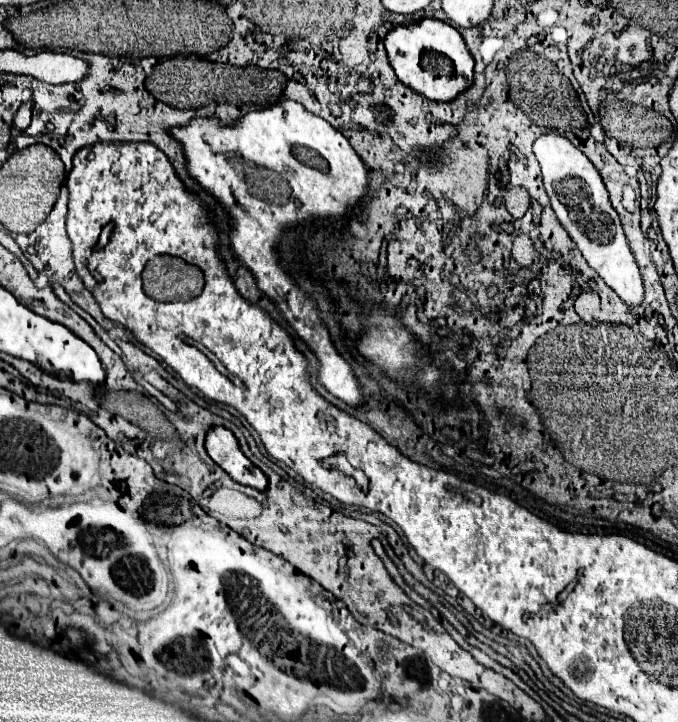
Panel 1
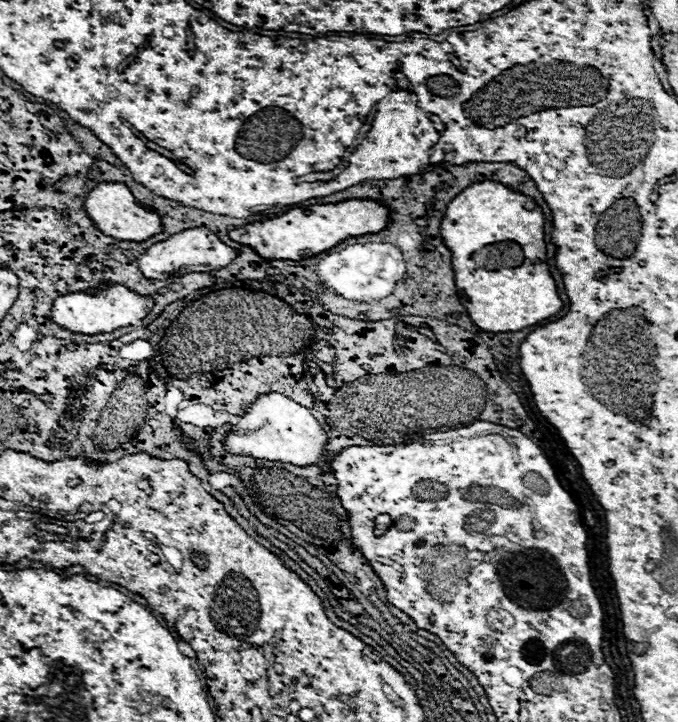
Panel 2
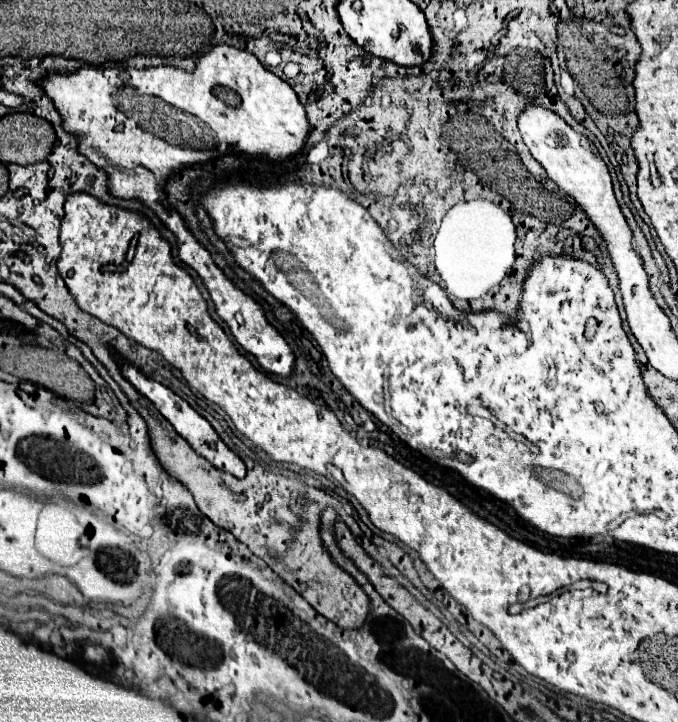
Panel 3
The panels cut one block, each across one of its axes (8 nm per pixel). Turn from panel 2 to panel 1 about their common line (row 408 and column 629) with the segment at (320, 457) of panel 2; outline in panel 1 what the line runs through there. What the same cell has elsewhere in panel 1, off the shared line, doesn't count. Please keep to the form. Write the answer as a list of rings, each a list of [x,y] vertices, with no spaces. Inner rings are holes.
[[[542,134],[534,142],[534,154],[540,162],[544,188],[550,196],[552,208],[560,224],[568,230],[586,262],[600,274],[600,278],[624,300],[626,306],[640,306],[644,300],[644,284],[638,264],[632,256],[620,218],[608,200],[608,190],[596,166],[564,136]]]

